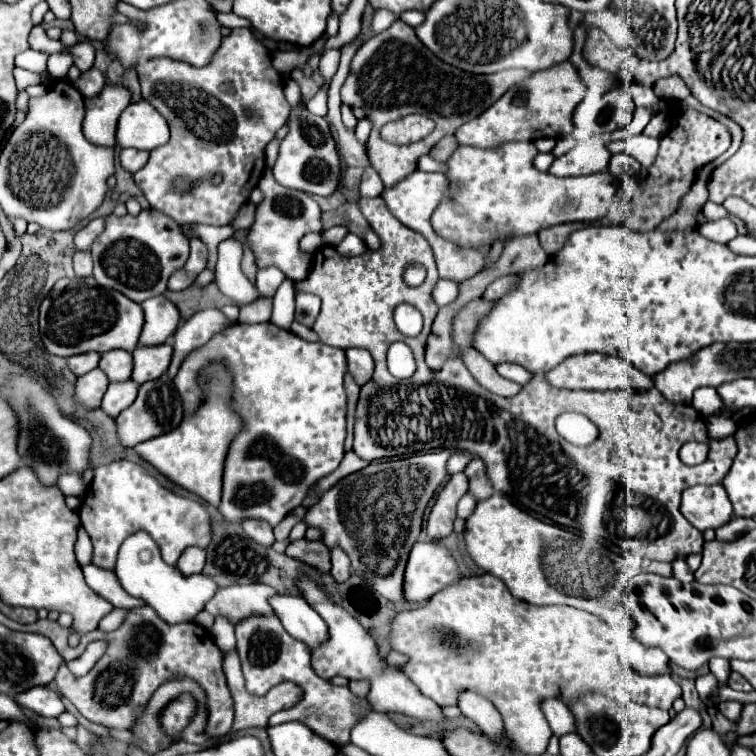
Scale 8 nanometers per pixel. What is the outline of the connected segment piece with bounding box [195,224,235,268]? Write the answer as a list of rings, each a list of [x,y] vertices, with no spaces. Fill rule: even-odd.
[[[195,224],[195,230],[197,234],[201,236],[201,240],[207,244],[209,248],[209,262],[207,266],[213,268],[215,262],[217,262],[217,244],[221,240],[227,240],[235,234],[235,228],[233,226],[225,226],[225,228],[213,228],[213,226],[201,226],[201,224]]]

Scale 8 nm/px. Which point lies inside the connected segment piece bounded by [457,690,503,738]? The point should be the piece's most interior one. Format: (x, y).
(480, 710)

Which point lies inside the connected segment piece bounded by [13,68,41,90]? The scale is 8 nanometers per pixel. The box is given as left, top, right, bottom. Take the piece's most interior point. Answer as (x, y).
(23, 80)

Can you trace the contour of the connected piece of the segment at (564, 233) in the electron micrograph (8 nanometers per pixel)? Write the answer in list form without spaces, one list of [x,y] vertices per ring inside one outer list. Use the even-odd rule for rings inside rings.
[[[569,222],[569,224],[561,224],[561,226],[551,226],[547,230],[541,230],[539,232],[539,240],[541,240],[541,246],[545,248],[545,252],[549,256],[553,256],[557,250],[561,250],[561,246],[565,244],[567,236],[575,232],[575,224]]]

